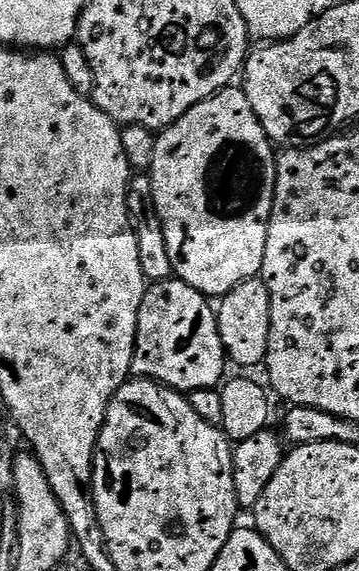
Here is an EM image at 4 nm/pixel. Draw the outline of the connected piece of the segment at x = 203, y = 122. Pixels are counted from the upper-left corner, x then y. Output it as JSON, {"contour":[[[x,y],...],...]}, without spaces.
{"contour":[[[235,84],[227,86],[224,90],[219,90],[213,96],[201,100],[201,104],[189,108],[189,112],[185,112],[185,116],[181,116],[181,120],[168,126],[156,137],[153,164],[149,173],[153,184],[153,200],[157,208],[157,216],[165,228],[165,248],[169,248],[169,260],[174,277],[189,284],[189,288],[197,288],[197,292],[207,295],[208,299],[218,300],[233,288],[237,288],[237,284],[262,275],[263,261],[265,260],[265,240],[269,232],[269,220],[275,199],[276,161],[276,147],[267,137],[265,128],[261,128],[261,120],[257,120],[257,112],[253,112],[253,104],[249,104],[247,94]]]}

